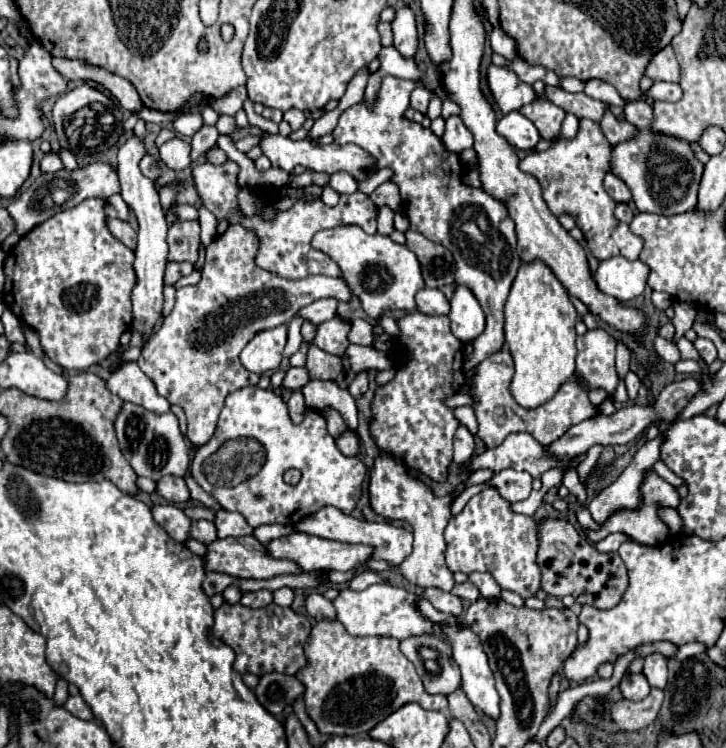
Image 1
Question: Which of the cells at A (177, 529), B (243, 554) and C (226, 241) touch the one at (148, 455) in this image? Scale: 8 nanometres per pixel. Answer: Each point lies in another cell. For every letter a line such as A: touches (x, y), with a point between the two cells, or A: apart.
A: apart
B: apart
C: touches (186, 440)

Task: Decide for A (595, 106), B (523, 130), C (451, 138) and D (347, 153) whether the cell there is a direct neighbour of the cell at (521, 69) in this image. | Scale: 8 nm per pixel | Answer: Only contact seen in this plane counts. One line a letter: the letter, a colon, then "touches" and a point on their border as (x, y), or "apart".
A: touches (554, 86)
B: apart
C: apart
D: apart

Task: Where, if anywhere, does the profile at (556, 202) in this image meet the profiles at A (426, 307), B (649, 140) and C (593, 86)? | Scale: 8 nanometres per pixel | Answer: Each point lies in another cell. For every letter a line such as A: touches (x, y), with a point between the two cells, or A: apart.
A: apart
B: touches (611, 157)
C: apart

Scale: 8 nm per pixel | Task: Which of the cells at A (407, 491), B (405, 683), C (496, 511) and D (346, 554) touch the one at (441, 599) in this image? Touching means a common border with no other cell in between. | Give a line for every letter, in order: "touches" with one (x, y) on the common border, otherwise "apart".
A: touches (438, 588)
B: apart
C: apart
D: apart

